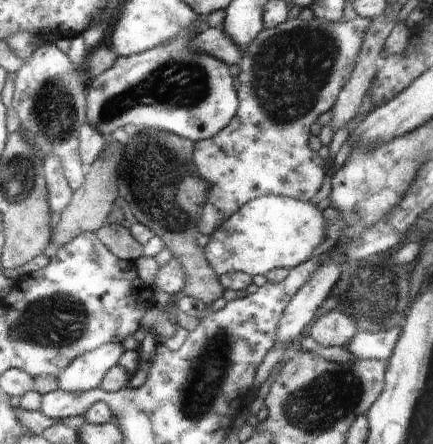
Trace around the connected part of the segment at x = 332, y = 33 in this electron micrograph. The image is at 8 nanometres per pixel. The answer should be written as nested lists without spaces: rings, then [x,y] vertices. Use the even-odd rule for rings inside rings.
[[[360,16],[350,21],[338,21],[338,23],[328,22],[316,17],[312,17],[309,20],[303,20],[300,17],[297,19],[287,19],[276,27],[262,29],[258,33],[258,37],[250,43],[250,47],[243,50],[241,60],[238,63],[240,66],[240,73],[237,76],[238,81],[240,81],[240,87],[237,90],[239,106],[235,116],[218,135],[211,137],[209,140],[195,141],[196,145],[194,145],[194,157],[192,159],[194,159],[195,168],[198,169],[198,175],[210,185],[210,193],[206,197],[206,205],[202,207],[202,217],[198,221],[199,232],[211,236],[213,231],[217,230],[220,225],[224,225],[226,219],[235,211],[238,211],[242,205],[263,195],[279,195],[309,202],[318,193],[318,190],[322,187],[322,183],[324,183],[324,177],[326,177],[328,161],[322,159],[317,152],[308,146],[308,139],[311,136],[310,127],[312,127],[312,124],[317,121],[322,113],[333,109],[340,90],[348,83],[349,74],[356,67],[358,53],[360,53],[360,48],[362,47],[362,42],[364,41],[364,36],[366,35],[366,31],[368,31],[370,23],[372,23],[372,19]]]

